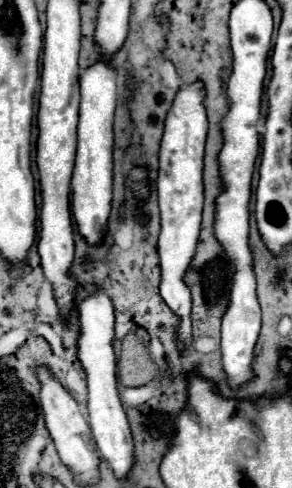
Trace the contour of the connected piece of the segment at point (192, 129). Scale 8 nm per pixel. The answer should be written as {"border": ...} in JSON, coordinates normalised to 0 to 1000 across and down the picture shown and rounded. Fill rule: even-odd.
{"border":[[[664,166],[658,174],[630,174],[575,227],[562,281],[548,293],[548,346],[541,346],[541,416],[548,416],[548,449],[555,473],[541,490],[541,523],[555,547],[548,605],[568,625],[616,645],[616,711],[644,707],[651,695],[651,592],[630,584],[637,555],[651,551],[664,510],[678,502],[685,477],[685,441],[699,412],[699,375],[692,375],[692,322],[699,322],[699,281],[712,273],[705,223],[699,223],[699,174]]]}

